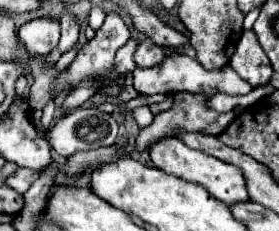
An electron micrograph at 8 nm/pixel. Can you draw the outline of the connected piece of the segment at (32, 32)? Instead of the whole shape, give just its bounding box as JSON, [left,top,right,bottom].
[18,19,60,57]

